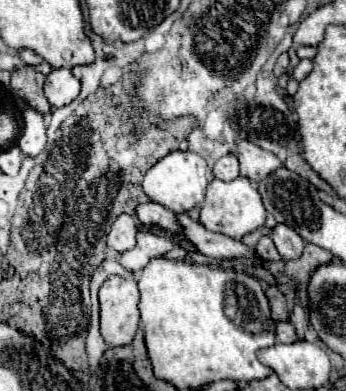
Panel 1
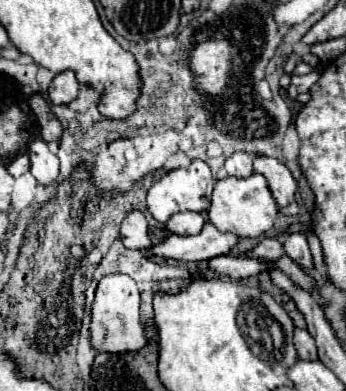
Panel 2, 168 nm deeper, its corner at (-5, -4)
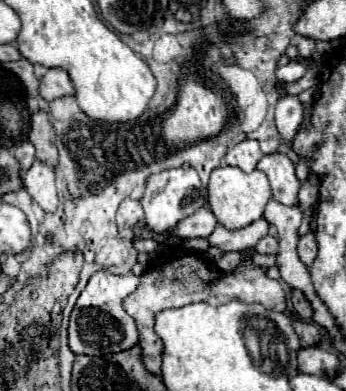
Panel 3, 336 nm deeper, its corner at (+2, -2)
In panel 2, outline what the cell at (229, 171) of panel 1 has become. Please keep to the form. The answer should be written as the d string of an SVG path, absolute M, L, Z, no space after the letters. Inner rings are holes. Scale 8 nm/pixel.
M233 153L227 161L225 161L225 171L231 177L239 177L245 179L253 173L253 159L255 155L251 153Z

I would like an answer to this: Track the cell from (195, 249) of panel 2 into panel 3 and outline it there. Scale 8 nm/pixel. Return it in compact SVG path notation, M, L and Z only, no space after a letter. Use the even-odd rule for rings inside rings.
M264 217L242 229L226 229L224 225L218 225L208 237L208 243L220 251L242 251L254 247L264 235L268 235L268 229L270 223Z

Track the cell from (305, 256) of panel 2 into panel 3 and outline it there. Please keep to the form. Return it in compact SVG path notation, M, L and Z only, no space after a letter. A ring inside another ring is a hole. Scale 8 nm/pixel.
M306 233L298 239L298 257L300 261L310 267L312 261L316 259L316 253L318 253L318 247L316 247L316 237L314 233Z

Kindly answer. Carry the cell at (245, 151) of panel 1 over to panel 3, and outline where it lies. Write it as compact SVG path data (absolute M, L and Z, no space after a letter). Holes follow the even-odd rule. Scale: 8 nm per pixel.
M282 153L266 155L260 159L256 167L268 175L272 185L272 195L276 201L284 205L298 205L300 181L296 177L294 163L286 155Z

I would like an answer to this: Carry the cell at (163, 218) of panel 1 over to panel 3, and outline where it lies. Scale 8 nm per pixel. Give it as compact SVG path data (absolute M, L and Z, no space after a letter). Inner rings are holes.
M202 207L196 213L192 213L190 217L186 217L184 221L178 223L178 227L174 229L174 233L182 239L192 239L192 237L208 237L214 227L216 227L216 217L212 215L210 209Z

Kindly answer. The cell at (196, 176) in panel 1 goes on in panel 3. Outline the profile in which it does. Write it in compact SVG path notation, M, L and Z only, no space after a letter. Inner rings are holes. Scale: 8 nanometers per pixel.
M184 165L178 169L166 169L156 175L150 175L146 179L146 191L140 199L144 207L144 215L146 215L146 227L154 233L172 231L182 219L190 217L196 209L204 205L204 199L200 195L202 195L202 183L196 169L192 167Z

